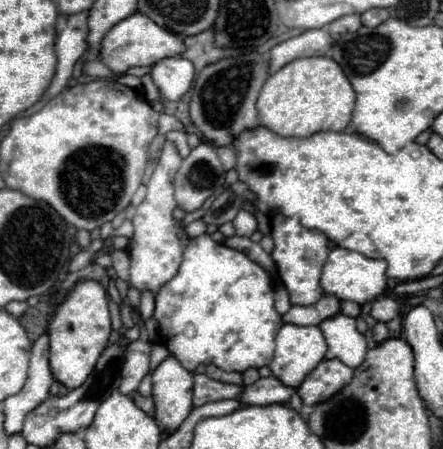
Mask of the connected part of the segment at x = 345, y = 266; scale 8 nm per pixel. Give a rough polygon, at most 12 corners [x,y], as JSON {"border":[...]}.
{"border":[[333,248],[321,286],[367,304],[387,288],[385,260]]}

